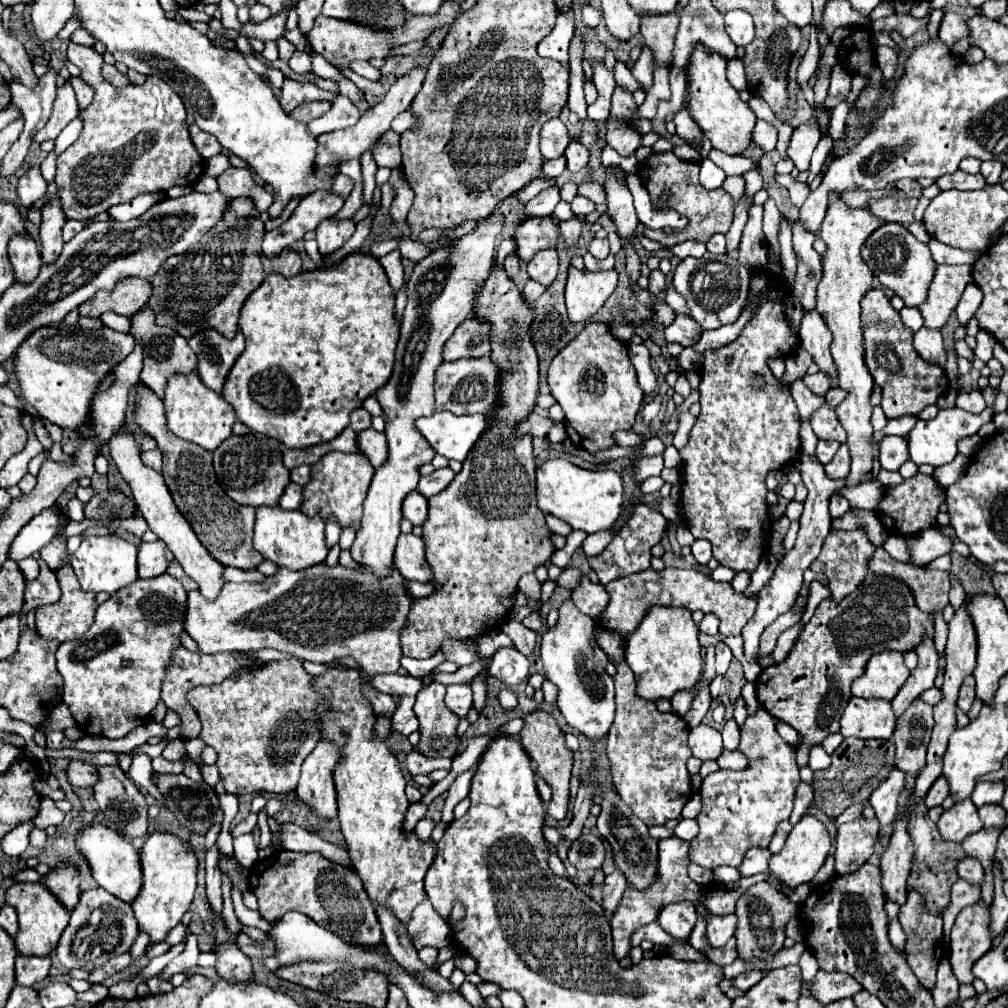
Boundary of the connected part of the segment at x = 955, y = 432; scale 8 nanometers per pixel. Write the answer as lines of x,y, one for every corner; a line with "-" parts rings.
944,408
938,412
938,416
934,420
918,420
916,426
912,428
910,432
910,440
908,440
908,446
910,446
910,460
914,464
930,464
930,466
942,466
942,464
948,464
956,458
958,454
958,440
966,438
966,436
972,436
980,430
982,424
990,422
990,412
984,410
980,414
970,414
970,412
964,412
960,408

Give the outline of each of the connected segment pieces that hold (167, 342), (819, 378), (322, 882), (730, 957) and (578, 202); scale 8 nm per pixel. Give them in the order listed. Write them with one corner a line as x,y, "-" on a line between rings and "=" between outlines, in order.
142,308
130,318
130,334
136,338
136,344
142,346
144,352
144,368
140,372
140,382
150,388
158,398
164,396
164,384
172,372
190,372
196,370
196,354
188,346
188,340
180,336
176,330
158,326
152,308
=
818,372
814,376
804,376
802,380
808,386
808,390
818,394
818,396
826,396
826,392
830,390
828,388
828,376
824,376
824,372
=
276,852
262,868
254,868
250,878
250,888
258,898
258,912
270,924
276,924
286,912
302,912
312,918
318,926
334,932
344,942
354,942
362,946
376,946
382,942
380,922
376,920
374,906
362,888
360,876
340,864
332,864
316,852
=
728,940
728,944
724,948
712,948
712,946
706,946
704,950
700,950
702,956
706,960
710,960
712,964
716,966
728,966
732,964
736,958
738,958
738,952
736,952
736,940
=
576,196
572,202
570,202
570,208
576,216
590,216
594,210
596,210
596,204
584,196

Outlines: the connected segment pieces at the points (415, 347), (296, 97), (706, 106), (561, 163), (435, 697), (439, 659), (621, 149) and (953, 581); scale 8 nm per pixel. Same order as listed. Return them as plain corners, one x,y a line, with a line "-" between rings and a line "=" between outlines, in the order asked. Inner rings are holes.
494,212
490,218
480,222
472,236
464,236
450,246
436,248
430,256
420,260
410,276
408,304
402,318
394,372
388,384
376,392
376,400
380,402
386,418
384,434
388,440
388,458
382,466
376,468
368,496
364,500
362,530
356,534
356,540
350,548
352,558
362,566
368,566
376,578
390,576
392,554
396,538
400,536
402,502
412,490
416,490
420,480
420,466
430,464
436,454
428,440
424,440
424,436
418,432
414,422
436,412
434,374
444,362
442,348
454,334
454,328
470,316
474,300
490,276
494,266
494,240
500,234
502,224
504,216
=
284,80
278,100
286,112
292,112
296,106
300,106
308,100
332,100
334,96
336,94
316,88
316,84
302,84
302,82
294,82
294,80
=
698,42
694,46
694,52
690,56
690,64
686,70
688,76
688,110
692,118
700,124
704,136
712,142
716,150
722,150
724,154
742,154
752,144
752,130
756,124
756,116
750,110
746,102
740,100
738,90
730,86
726,80
726,60
722,56
708,56
704,52
704,46
=
564,156
544,162
544,176
546,178
558,178
564,170
566,170
566,158
=
430,684
418,692
414,712
420,722
418,752
424,756
454,758
458,748
456,728
460,718
444,704
444,684
=
440,650
440,652
436,652
434,656
423,660
403,656
400,660
400,664
411,676
422,678
429,674
436,666
440,666
444,660
446,660
446,658
444,658
444,652
=
606,120
606,142
620,154
630,156
640,146
642,134
632,120
=
950,572
950,604
952,604
954,608
958,608
958,606
964,602
964,598
966,598
966,592
964,592
962,584
958,582
956,574

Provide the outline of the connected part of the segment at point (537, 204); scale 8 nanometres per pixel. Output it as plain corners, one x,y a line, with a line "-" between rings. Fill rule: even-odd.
550,186
546,190
542,190
534,200
530,200
526,206
524,206
524,218
544,218
544,216
550,216
556,208
556,204
560,202
560,194
558,194
558,188
556,186

